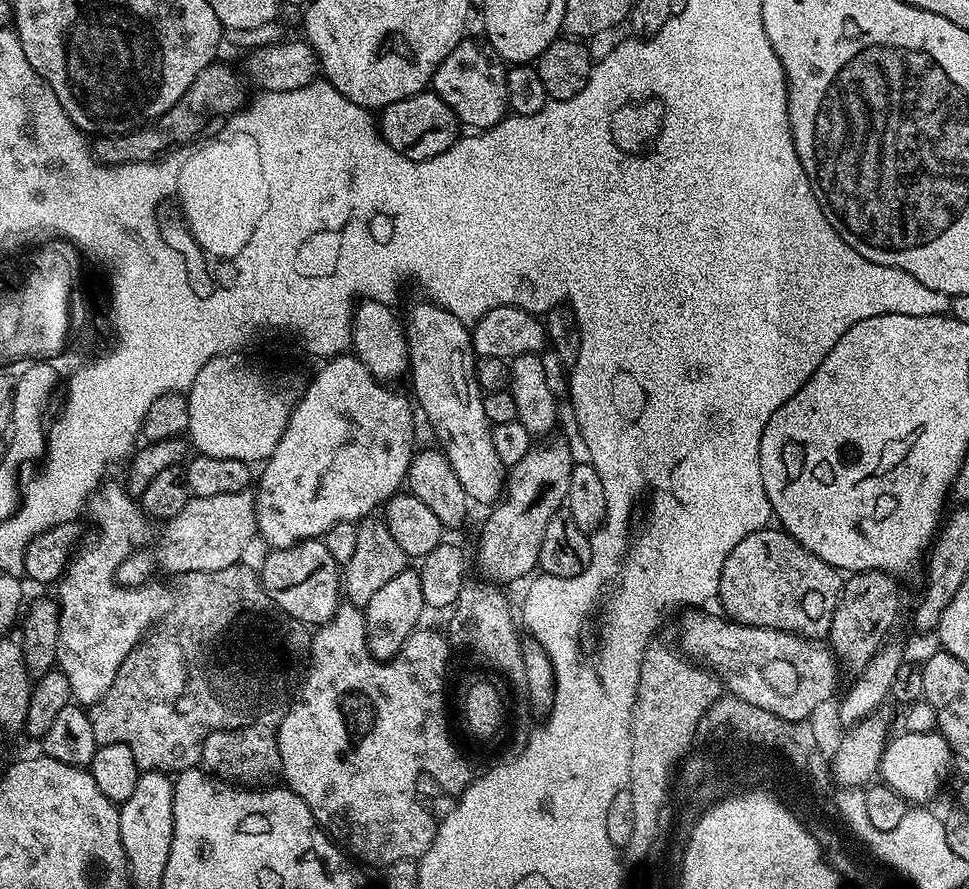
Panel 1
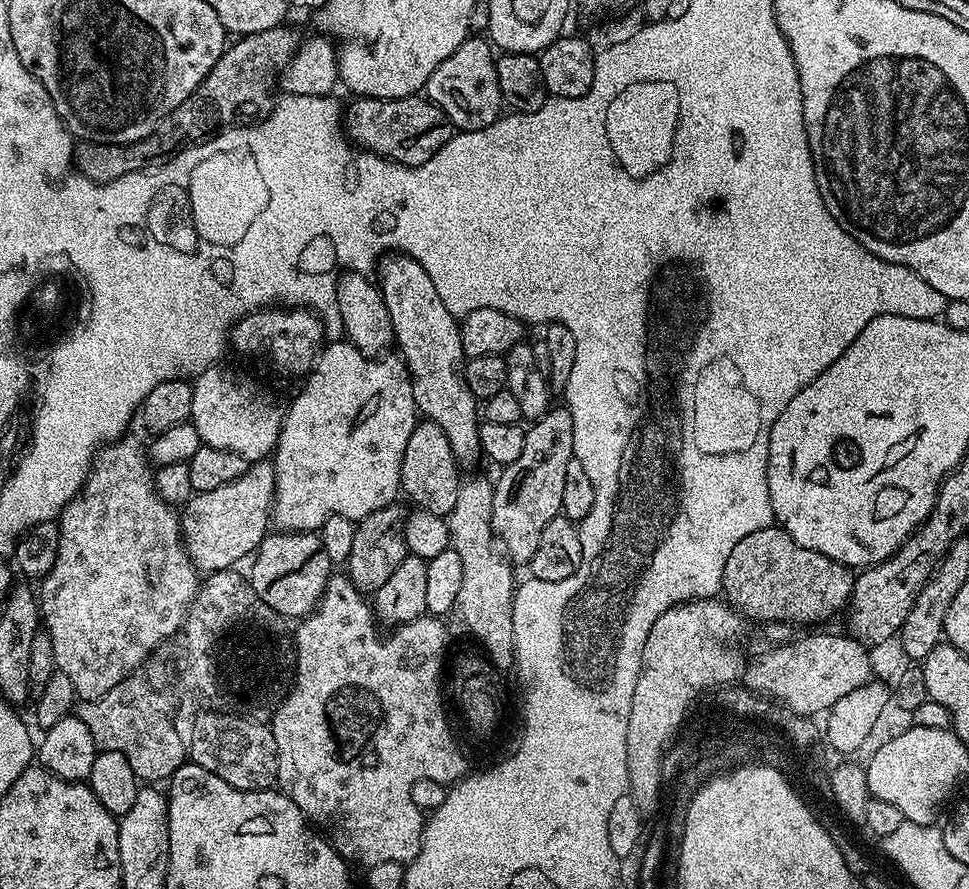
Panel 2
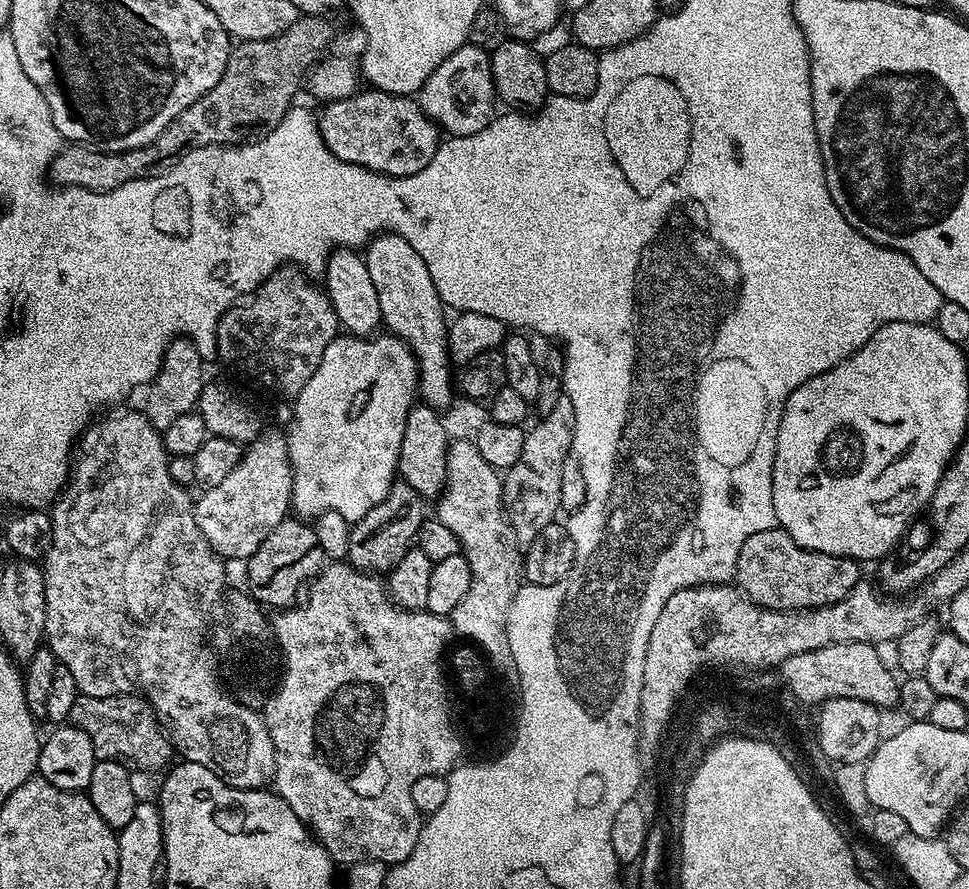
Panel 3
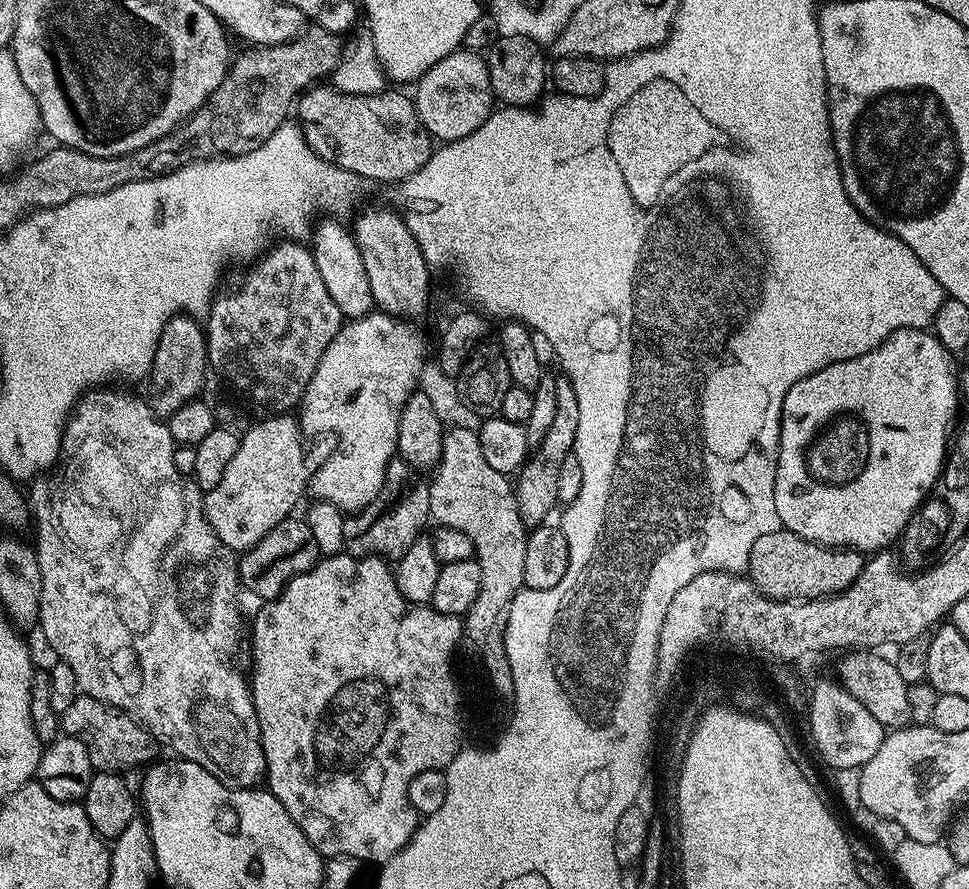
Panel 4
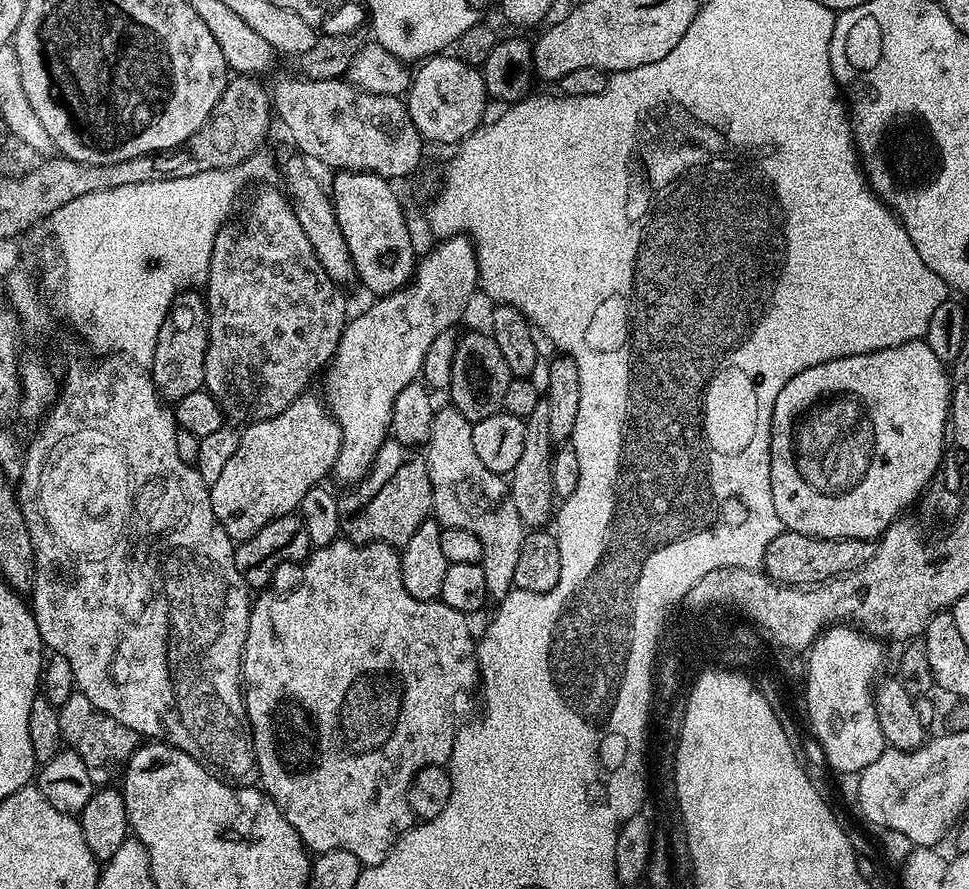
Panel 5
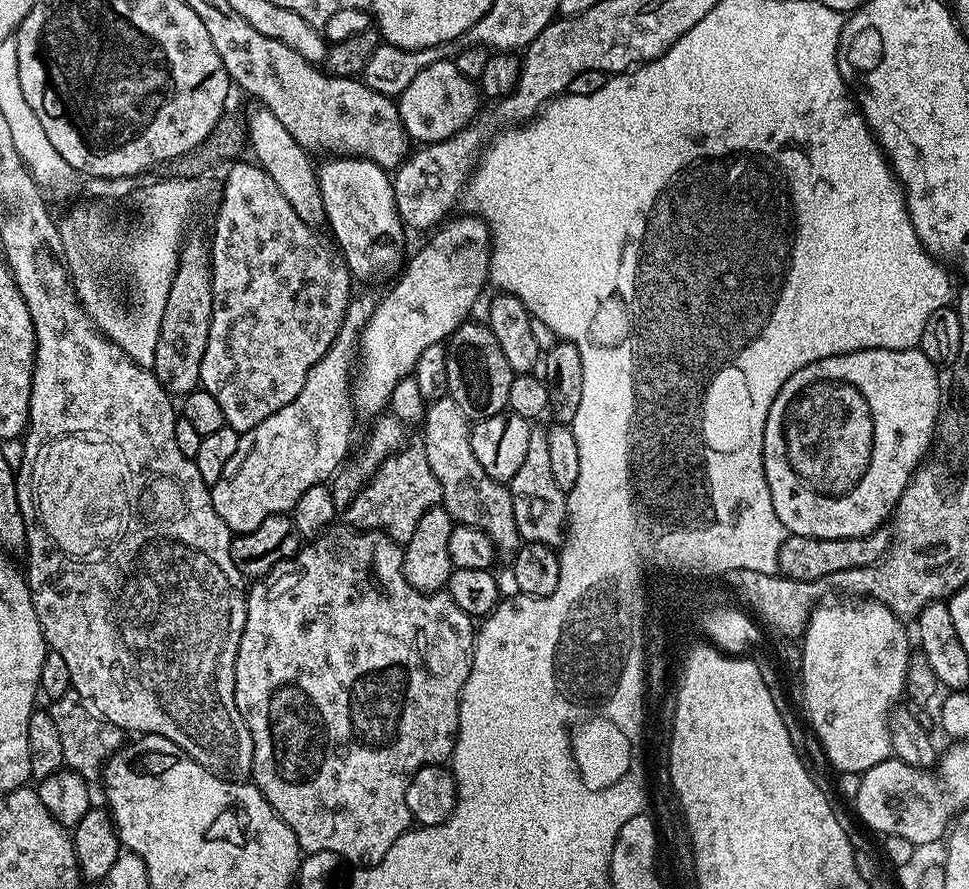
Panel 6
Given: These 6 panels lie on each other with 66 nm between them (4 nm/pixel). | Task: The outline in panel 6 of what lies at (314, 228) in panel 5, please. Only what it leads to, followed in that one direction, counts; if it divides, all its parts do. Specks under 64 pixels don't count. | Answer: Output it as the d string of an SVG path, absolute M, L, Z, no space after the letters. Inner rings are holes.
M256 106L256 109L249 114L246 119L246 144L254 155L255 163L260 165L261 170L270 174L274 178L274 183L278 185L278 190L286 194L286 202L294 206L294 212L298 218L302 218L306 223L313 226L320 226L325 223L324 207L322 206L322 196L316 178L317 169L312 168L313 157L292 137L290 130L270 114L263 106Z

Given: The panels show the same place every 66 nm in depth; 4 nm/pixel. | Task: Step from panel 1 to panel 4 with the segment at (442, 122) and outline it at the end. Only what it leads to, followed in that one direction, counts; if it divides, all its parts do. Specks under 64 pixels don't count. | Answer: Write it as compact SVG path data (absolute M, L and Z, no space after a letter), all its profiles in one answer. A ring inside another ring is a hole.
M313 86L299 97L295 105L295 115L298 117L300 129L304 131L306 142L323 160L331 160L342 170L353 172L361 181L377 180L380 184L392 184L408 180L415 172L422 170L434 151L433 137L428 135L426 126L416 113L413 97L407 91L385 90L373 96L359 96L338 92L331 86Z

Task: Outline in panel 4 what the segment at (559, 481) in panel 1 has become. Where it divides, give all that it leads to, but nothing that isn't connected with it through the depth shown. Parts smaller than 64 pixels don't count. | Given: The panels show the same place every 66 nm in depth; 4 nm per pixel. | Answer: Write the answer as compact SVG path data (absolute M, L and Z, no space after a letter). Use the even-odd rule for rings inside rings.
M567 378L557 379L554 390L558 410L550 430L542 442L535 445L534 451L525 460L514 480L515 498L520 516L528 526L542 525L549 519L548 511L558 504L558 470L562 470L562 462L573 455L578 434L578 398L574 395L574 386Z

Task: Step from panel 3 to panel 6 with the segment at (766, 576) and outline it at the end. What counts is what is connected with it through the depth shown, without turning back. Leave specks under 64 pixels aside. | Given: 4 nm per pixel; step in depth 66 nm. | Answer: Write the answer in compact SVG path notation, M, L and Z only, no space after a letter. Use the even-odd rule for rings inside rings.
M881 526L865 536L854 538L810 538L809 536L785 535L782 546L778 550L779 575L788 576L791 580L817 580L830 574L838 574L838 570L854 570L877 564L888 555L892 547L893 535L887 527Z

